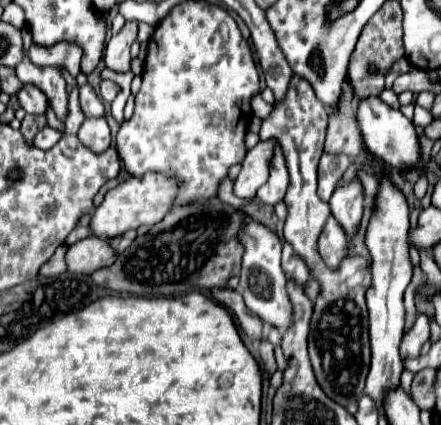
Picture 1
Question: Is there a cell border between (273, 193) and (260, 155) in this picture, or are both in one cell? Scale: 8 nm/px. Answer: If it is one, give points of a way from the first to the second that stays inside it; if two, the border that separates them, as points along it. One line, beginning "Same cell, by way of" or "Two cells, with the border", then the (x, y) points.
Two cells, with the border (255, 199), (258, 189), (269, 179), (271, 156), (272, 153), (275, 151), (275, 146), (277, 144)

